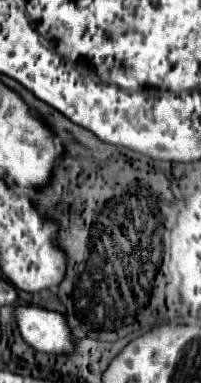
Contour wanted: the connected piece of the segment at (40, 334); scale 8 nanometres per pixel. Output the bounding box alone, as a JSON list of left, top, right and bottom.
[17,307,73,353]

